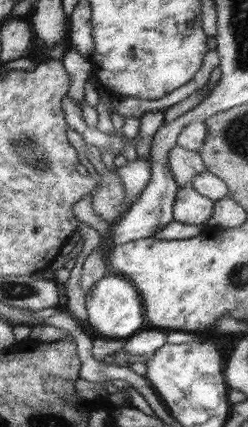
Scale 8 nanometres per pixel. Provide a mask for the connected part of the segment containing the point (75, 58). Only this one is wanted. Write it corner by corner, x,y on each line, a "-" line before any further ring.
67,45
63,55
63,67
70,77
70,86
68,86
67,96
80,106
84,103
84,83
88,78
88,74
95,70
92,63
80,56
72,46

